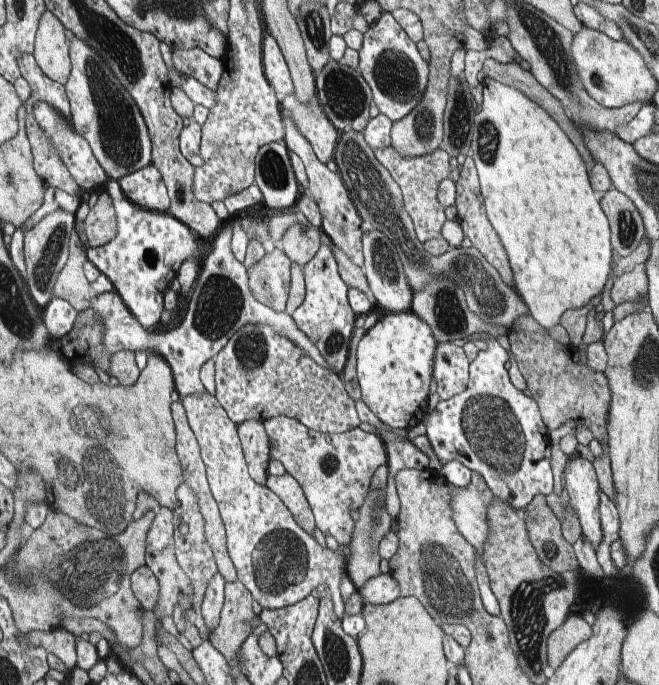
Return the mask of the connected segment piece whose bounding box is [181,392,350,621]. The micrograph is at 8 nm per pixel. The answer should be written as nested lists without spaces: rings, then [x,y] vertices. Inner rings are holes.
[[[190,394],[181,398],[188,416],[189,426],[201,448],[201,458],[208,471],[209,487],[220,507],[224,520],[226,548],[237,570],[237,581],[242,582],[252,594],[254,602],[262,609],[280,609],[297,605],[309,597],[319,584],[328,586],[332,593],[334,613],[338,620],[345,614],[345,603],[340,591],[340,580],[347,574],[348,545],[334,552],[321,546],[306,534],[278,495],[268,487],[250,478],[241,445],[237,424],[229,418],[220,402],[212,394]]]

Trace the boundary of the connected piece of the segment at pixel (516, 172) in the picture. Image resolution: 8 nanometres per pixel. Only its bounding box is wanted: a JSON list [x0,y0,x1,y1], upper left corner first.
[470,78,612,329]

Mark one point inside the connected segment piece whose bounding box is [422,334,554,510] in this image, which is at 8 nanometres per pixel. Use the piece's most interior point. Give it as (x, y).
(493, 428)

